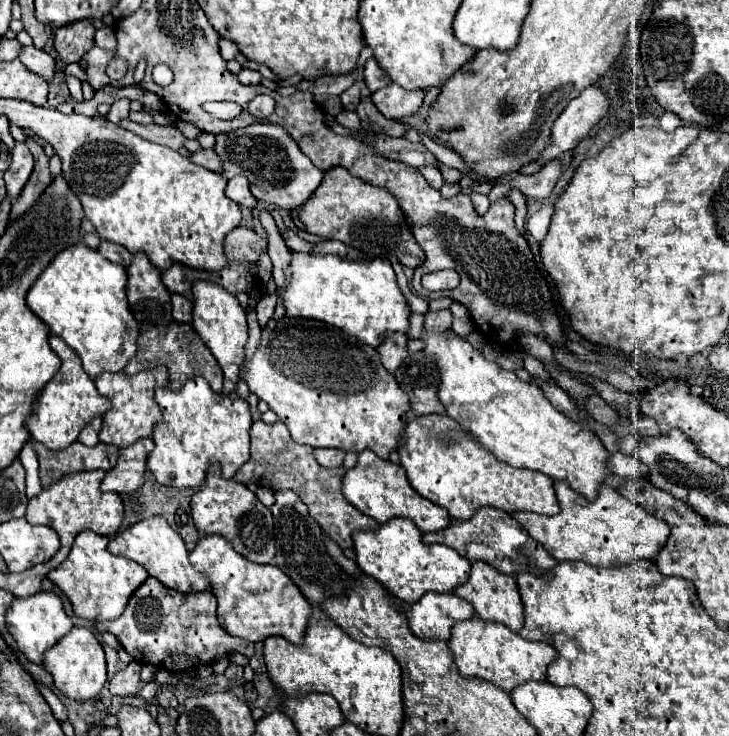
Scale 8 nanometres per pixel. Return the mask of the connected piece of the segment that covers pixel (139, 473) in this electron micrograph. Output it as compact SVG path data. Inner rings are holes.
M150 438L138 440L132 446L120 450L118 464L106 472L106 478L100 486L102 492L136 492L144 484L144 470L146 470L146 458L154 450L154 442Z

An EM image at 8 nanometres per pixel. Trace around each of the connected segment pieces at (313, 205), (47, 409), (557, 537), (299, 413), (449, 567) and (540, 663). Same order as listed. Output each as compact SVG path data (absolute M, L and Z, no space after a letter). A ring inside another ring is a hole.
M334 166L324 172L322 186L316 188L316 194L312 194L312 198L308 198L308 202L304 202L304 206L300 206L296 214L302 228L306 226L306 232L310 234L340 240L346 246L362 250L376 258L384 256L384 246L396 246L394 254L398 262L408 268L416 268L424 262L424 252L414 240L414 234L410 232L410 226L396 198L392 198L386 188L372 186L352 176L346 168Z
M50 336L50 346L52 350L60 356L62 360L62 368L60 372L44 386L44 390L38 394L36 402L32 404L32 414L26 422L30 436L36 442L42 442L46 448L50 450L62 450L66 446L70 446L80 430L96 416L104 416L110 410L110 402L108 398L100 396L94 380L84 372L84 368L80 366L80 358L76 352L72 352L72 348L68 348L68 344L58 338L58 336Z
M556 482L554 488L562 508L556 516L540 516L534 512L514 512L512 516L556 560L580 560L592 566L614 566L642 558L654 560L668 540L668 524L654 518L638 502L628 500L606 484L600 486L600 494L594 502L586 500L566 482Z
M308 318L270 320L262 330L262 342L250 362L242 364L244 380L252 394L264 400L270 410L286 424L290 436L298 444L312 448L340 448L344 452L372 450L380 458L388 458L404 442L404 426L408 420L408 394L398 386L396 378L384 370L376 348L344 334L336 326L328 326Z
M392 518L374 532L356 530L352 534L352 538L354 538L358 568L364 574L368 574L368 576L376 578L378 582L382 582L382 586L388 588L388 592L392 596L396 596L398 600L402 600L406 604L418 602L426 592L454 592L456 586L462 586L468 580L468 570L470 570L472 564L464 556L460 556L456 550L450 550L444 544L424 544L422 542L422 532L408 518Z
M472 618L466 622L456 622L448 646L454 654L454 662L464 678L482 678L512 692L516 686L528 680L546 680L546 668L552 660L558 658L558 652L546 642L528 642L518 634L510 632L504 624L486 622L482 618Z

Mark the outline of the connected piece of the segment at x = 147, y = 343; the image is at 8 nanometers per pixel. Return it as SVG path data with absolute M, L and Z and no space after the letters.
M172 322L172 324L164 326L164 332L158 332L158 336L154 336L154 338L148 338L146 334L140 334L138 352L128 362L124 372L128 376L134 376L140 370L150 370L152 366L166 366L168 368L168 372L170 372L170 388L172 390L180 390L180 386L184 386L184 382L188 378L202 376L202 378L208 380L208 384L212 386L212 390L216 394L222 392L222 368L218 366L216 358L212 356L208 346L200 340L200 336L196 334L196 330L190 324Z

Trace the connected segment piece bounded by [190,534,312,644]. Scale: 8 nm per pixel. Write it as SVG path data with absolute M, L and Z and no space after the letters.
M216 534L200 538L190 552L190 562L212 582L212 594L218 600L218 620L228 634L250 642L260 642L268 636L282 636L292 644L304 642L312 606L278 566L246 560L234 552L226 538Z

